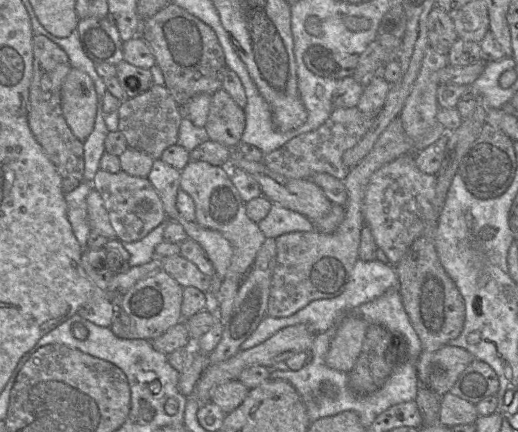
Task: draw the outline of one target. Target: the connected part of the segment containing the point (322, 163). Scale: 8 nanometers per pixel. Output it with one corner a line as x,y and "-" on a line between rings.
357,107
335,108
330,117
317,129
300,134
289,140
282,147
264,155
264,164
272,171
291,179
310,179
317,173
327,173
344,181
350,168
344,164
343,155
354,147
369,131
375,116
368,116

